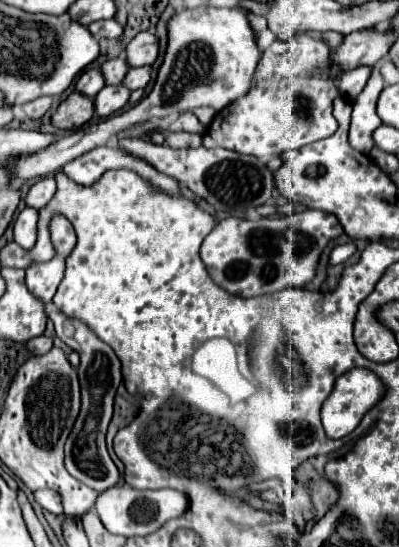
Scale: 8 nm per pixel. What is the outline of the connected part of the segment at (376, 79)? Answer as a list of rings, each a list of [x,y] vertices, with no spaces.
[[[373,67],[371,79],[367,81],[367,87],[355,97],[353,101],[353,119],[351,119],[351,131],[349,131],[349,143],[353,149],[361,153],[369,153],[373,147],[373,131],[381,125],[381,119],[375,111],[375,103],[379,99],[379,93],[383,91],[383,77],[379,73],[379,67]]]

